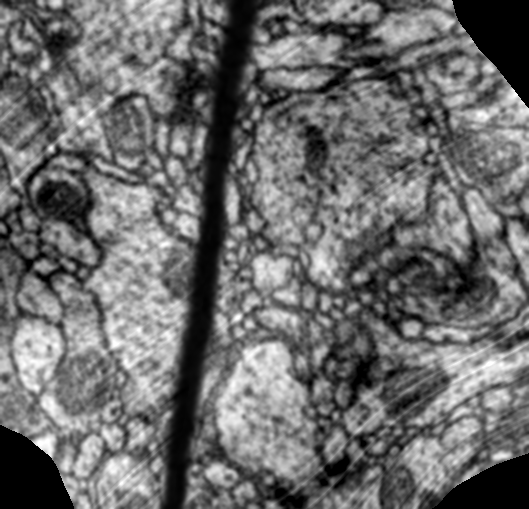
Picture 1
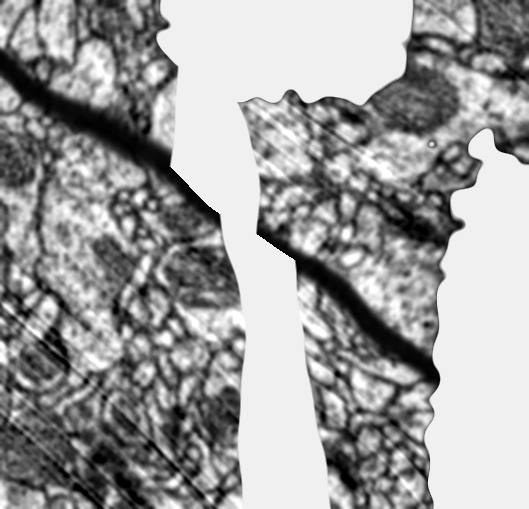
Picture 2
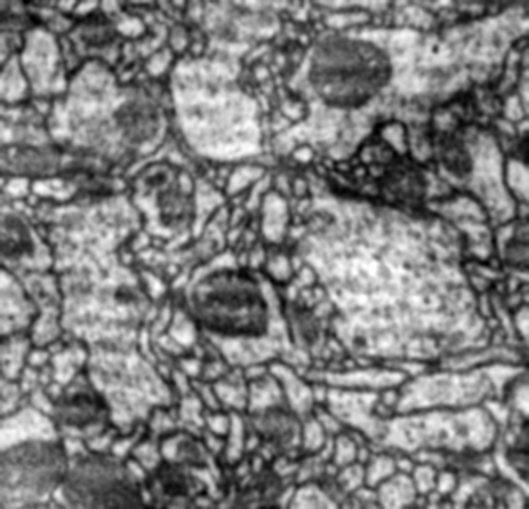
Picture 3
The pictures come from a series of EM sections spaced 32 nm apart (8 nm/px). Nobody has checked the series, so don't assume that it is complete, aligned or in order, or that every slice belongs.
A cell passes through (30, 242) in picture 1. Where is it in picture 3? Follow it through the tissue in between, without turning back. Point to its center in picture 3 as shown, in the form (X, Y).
(30, 376)

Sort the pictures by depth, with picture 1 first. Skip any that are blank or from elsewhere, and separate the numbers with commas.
1, 2, 3

